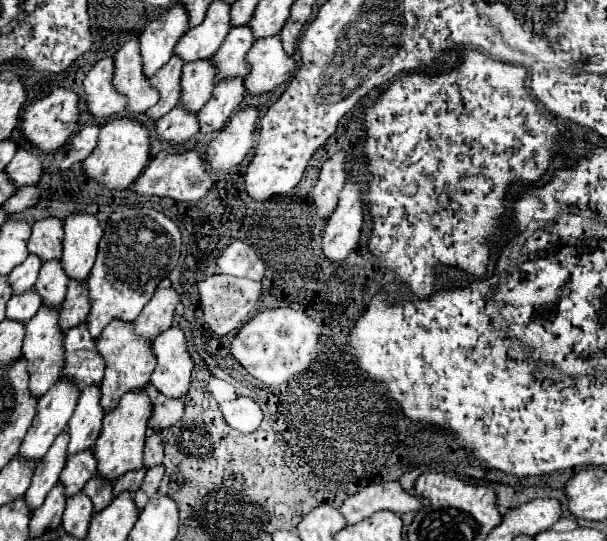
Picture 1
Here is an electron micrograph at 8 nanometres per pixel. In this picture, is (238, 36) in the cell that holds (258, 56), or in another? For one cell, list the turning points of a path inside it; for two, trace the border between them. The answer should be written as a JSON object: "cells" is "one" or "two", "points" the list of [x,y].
{"cells":"two","points":[[245,78],[251,70],[251,64],[247,61],[247,55],[256,40]]}

